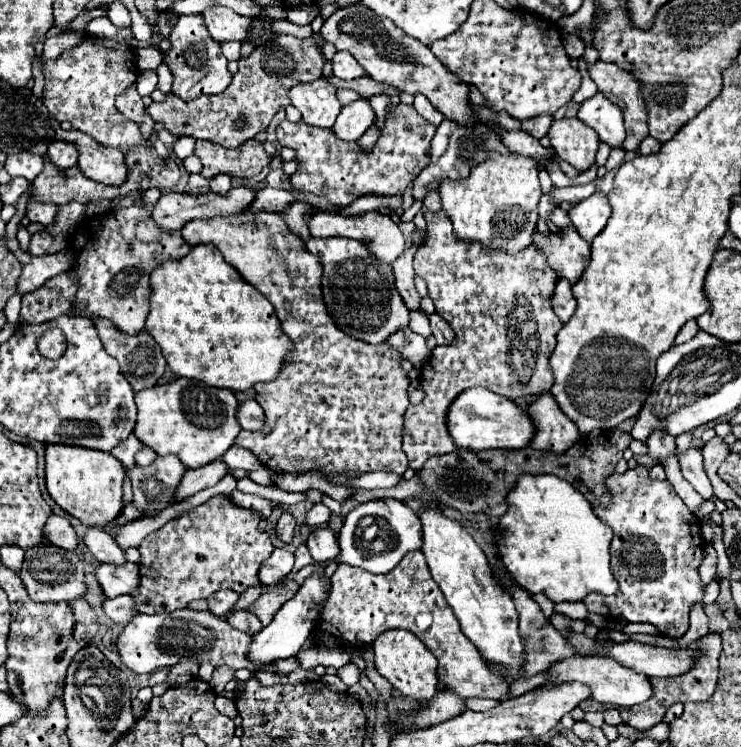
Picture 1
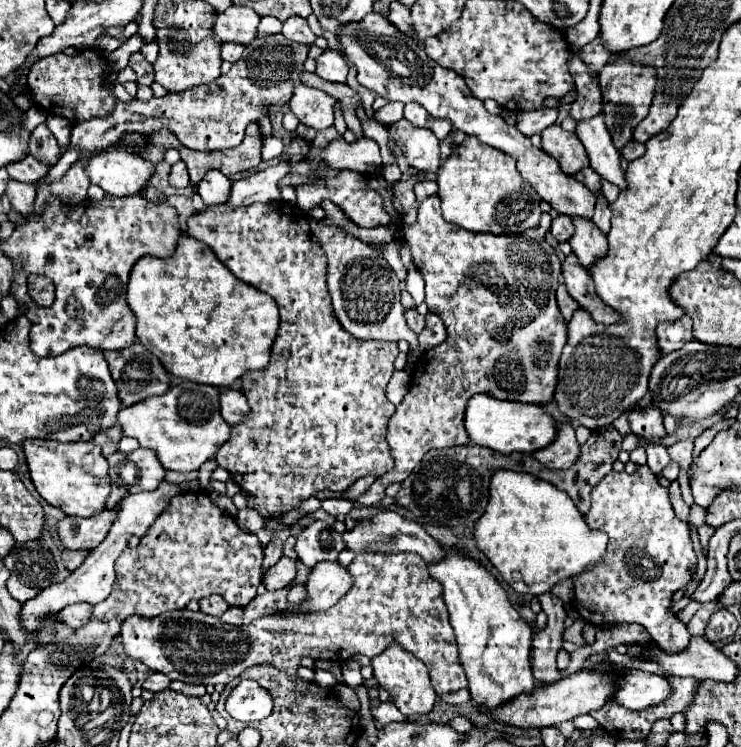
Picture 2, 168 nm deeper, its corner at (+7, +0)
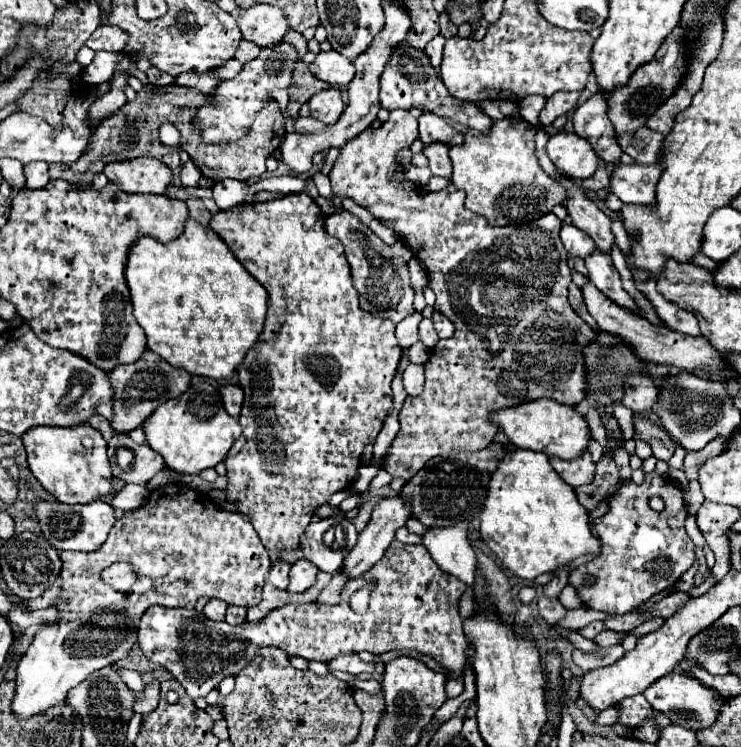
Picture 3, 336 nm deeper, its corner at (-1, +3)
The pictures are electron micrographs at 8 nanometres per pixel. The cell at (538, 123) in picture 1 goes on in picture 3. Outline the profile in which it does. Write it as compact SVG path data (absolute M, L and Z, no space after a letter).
M560 92L560 94L552 94L552 98L546 100L546 106L540 112L542 126L548 126L558 116L572 112L578 106L578 98L580 98L580 92Z

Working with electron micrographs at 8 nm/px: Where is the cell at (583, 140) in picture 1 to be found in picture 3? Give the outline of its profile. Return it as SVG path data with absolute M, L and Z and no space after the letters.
M560 130L550 136L546 144L546 154L560 172L574 180L590 178L598 168L592 146L588 146L588 142L584 142L584 138L574 132Z

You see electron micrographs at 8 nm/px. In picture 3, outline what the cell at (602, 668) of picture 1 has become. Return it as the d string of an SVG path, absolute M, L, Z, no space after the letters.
M668 674L660 680L656 680L646 692L644 692L646 700L650 702L650 706L658 712L662 712L664 716L670 718L672 724L676 726L682 726L686 730L704 730L704 728L710 728L716 718L720 716L722 712L722 706L724 706L724 698L716 698L714 690L704 686L700 680L688 676L688 674Z

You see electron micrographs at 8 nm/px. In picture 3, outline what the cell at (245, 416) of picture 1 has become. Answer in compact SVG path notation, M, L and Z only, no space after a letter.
M234 384L222 386L220 388L220 394L222 394L222 402L224 402L226 412L230 416L238 418L240 416L240 408L242 408L242 400L244 400L244 394L242 394L240 386L234 386Z

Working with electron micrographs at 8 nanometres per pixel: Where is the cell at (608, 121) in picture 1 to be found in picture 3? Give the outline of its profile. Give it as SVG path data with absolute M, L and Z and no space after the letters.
M620 164L610 174L610 190L624 204L652 206L656 202L656 184L662 176L662 166L654 164Z

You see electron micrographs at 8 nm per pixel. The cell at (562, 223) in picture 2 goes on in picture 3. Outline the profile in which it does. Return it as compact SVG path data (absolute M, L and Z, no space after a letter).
M564 224L560 230L560 238L562 244L566 248L566 252L574 258L588 258L594 252L592 246L592 238L588 238L588 234L584 234L582 230L576 230L574 224Z

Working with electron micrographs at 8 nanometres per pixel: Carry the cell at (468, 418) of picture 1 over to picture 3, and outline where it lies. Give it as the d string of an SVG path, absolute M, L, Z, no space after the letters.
M538 398L534 402L526 402L514 408L504 408L492 414L490 420L492 424L500 426L506 438L518 448L542 452L546 456L556 456L562 460L572 460L582 456L592 440L592 432L586 418L574 406L552 402L552 398Z

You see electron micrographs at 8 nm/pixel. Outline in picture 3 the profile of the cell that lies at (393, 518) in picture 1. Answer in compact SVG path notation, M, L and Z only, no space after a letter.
M466 524L448 528L430 528L422 536L422 544L432 554L434 562L448 574L472 586L476 572L476 554L466 538Z

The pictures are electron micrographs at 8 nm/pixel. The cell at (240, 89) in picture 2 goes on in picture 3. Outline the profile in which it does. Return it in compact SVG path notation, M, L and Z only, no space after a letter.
M282 42L276 48L264 48L256 60L250 60L244 64L244 70L232 78L224 80L214 94L210 96L212 104L198 110L198 126L202 130L202 138L206 142L232 142L236 138L242 138L248 134L252 118L264 102L270 102L268 92L274 88L288 88L292 82L292 66L296 64L298 52L292 44Z

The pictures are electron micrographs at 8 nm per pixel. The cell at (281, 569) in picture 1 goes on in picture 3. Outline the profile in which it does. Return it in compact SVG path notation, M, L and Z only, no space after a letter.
M298 560L292 564L290 568L290 592L306 592L314 582L316 582L316 566L312 566L312 562L308 560Z

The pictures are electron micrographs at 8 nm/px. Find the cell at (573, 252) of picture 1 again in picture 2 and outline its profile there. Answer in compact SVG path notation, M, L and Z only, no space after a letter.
M576 253L566 255L566 259L562 261L562 275L568 293L578 301L578 305L584 305L584 309L588 309L592 317L596 317L596 321L616 321L616 313L612 313L612 309L608 309L608 305L604 305L596 297L596 291L592 289L592 279L588 277L584 265L580 265Z

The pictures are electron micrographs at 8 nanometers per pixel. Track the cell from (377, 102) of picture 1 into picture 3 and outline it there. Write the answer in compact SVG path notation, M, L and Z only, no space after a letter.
M402 109L390 112L390 120L384 122L380 128L368 128L368 130L364 130L364 134L360 134L360 138L352 138L352 142L348 142L348 146L344 146L344 150L340 150L340 156L338 156L332 172L330 172L330 182L332 182L334 194L338 194L340 198L342 196L350 196L356 204L360 204L362 208L366 208L374 218L382 220L400 238L404 238L404 242L410 246L412 254L426 266L430 288L436 294L434 310L438 310L440 314L444 314L446 318L450 318L452 324L466 324L466 334L458 332L450 340L440 340L436 344L436 348L430 354L430 360L424 364L424 370L426 370L424 392L420 396L416 396L416 398L408 398L404 402L402 412L400 412L400 430L398 430L396 438L392 440L392 446L388 448L388 452L386 452L386 456L382 460L382 468L386 472L390 472L392 476L398 476L398 478L404 478L404 480L412 478L434 456L444 456L444 454L462 452L462 450L468 450L468 452L484 450L488 446L488 442L494 442L494 436L498 432L498 428L492 426L490 420L488 420L488 416L492 412L496 412L496 410L518 406L518 404L524 404L524 402L532 402L532 400L538 400L542 396L552 398L552 400L556 400L560 404L568 404L568 406L574 406L574 404L582 402L584 396L586 396L586 364L584 364L582 348L588 346L592 342L592 338L596 338L596 332L590 330L586 326L586 322L580 320L578 314L568 304L568 286L572 282L572 278L570 278L572 270L568 266L568 254L566 254L566 250L564 250L564 246L560 242L560 226L562 226L562 222L550 212L550 214L544 214L544 216L540 216L540 218L536 218L532 222L520 224L520 226L502 226L502 228L496 228L496 226L490 226L484 216L470 212L464 206L464 192L456 190L452 184L448 184L440 192L418 194L418 186L404 176L404 168L396 160L396 154L402 148L408 148L418 138L416 126L418 126L418 122L416 122L416 118L410 112L404 112Z

